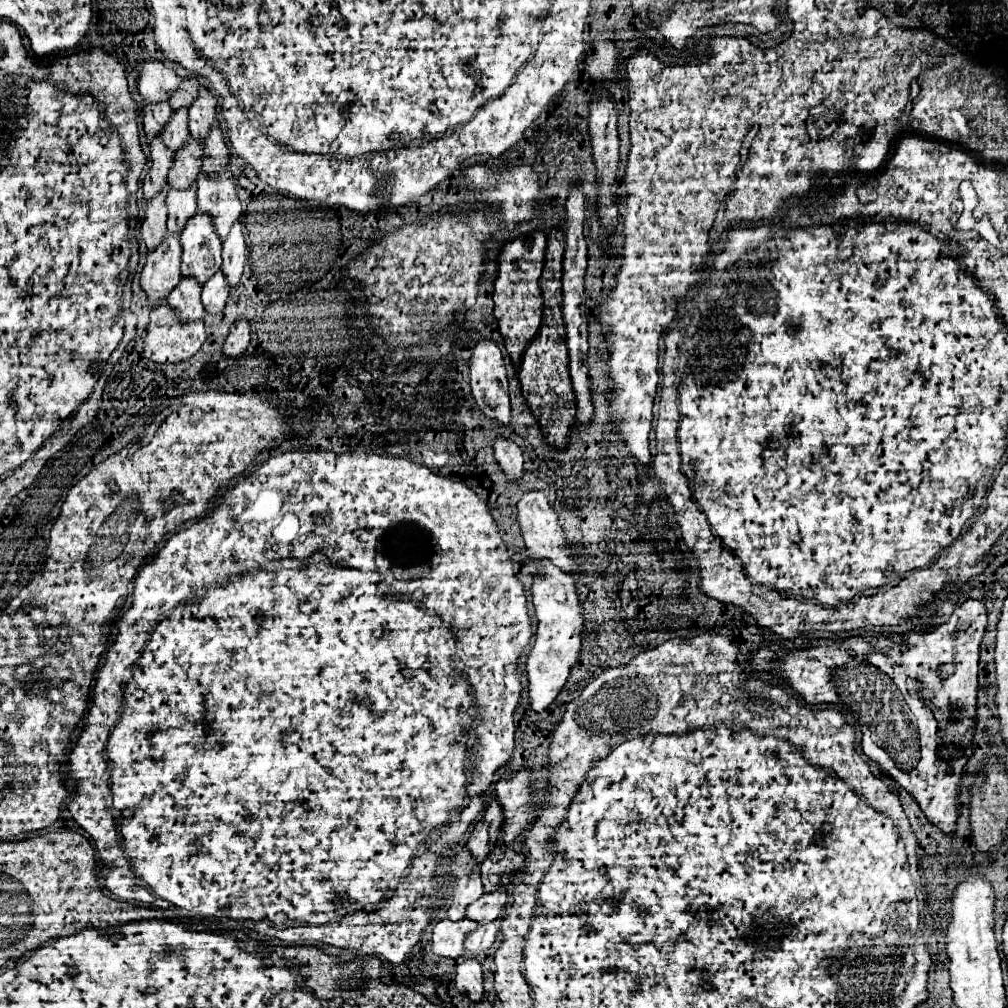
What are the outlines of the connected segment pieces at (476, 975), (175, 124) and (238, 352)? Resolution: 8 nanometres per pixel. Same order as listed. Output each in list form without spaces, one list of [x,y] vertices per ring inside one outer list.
[[[463,960],[461,964],[457,964],[455,988],[461,994],[467,994],[473,1002],[483,1000],[483,972],[477,960]]]
[[[177,110],[173,114],[173,118],[169,120],[169,126],[165,126],[161,138],[163,138],[163,144],[173,152],[181,150],[181,146],[185,146],[191,140],[189,126],[187,126],[187,110]]]
[[[237,320],[231,326],[231,332],[221,348],[225,358],[241,358],[249,346],[251,334],[249,334],[249,322],[247,320]]]

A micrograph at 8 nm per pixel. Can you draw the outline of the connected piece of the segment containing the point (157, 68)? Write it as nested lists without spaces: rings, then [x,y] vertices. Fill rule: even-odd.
[[[147,60],[143,62],[143,72],[139,78],[139,94],[143,96],[145,102],[151,104],[159,104],[159,102],[167,102],[177,86],[179,86],[179,78],[173,70],[167,68],[165,62],[157,62],[157,60]]]

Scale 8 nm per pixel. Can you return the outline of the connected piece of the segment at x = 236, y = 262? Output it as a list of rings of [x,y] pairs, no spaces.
[[[233,224],[233,230],[229,234],[229,238],[223,242],[223,274],[229,282],[231,288],[235,288],[239,284],[239,272],[243,272],[247,262],[247,246],[243,240],[243,232],[241,232],[241,224]]]

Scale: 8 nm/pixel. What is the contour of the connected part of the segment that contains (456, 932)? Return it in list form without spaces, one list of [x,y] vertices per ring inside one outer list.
[[[441,920],[433,928],[431,950],[437,956],[457,960],[457,958],[461,958],[465,954],[463,952],[463,940],[473,930],[477,930],[477,922],[469,922],[469,920],[459,920],[459,922]]]

